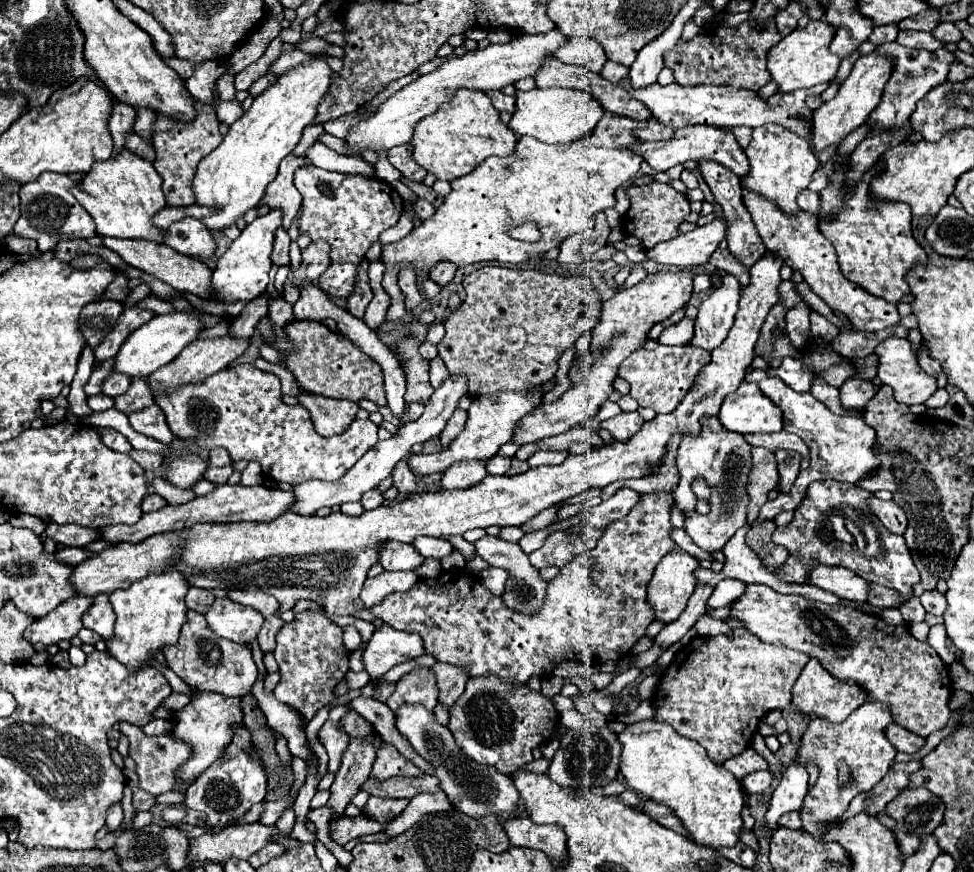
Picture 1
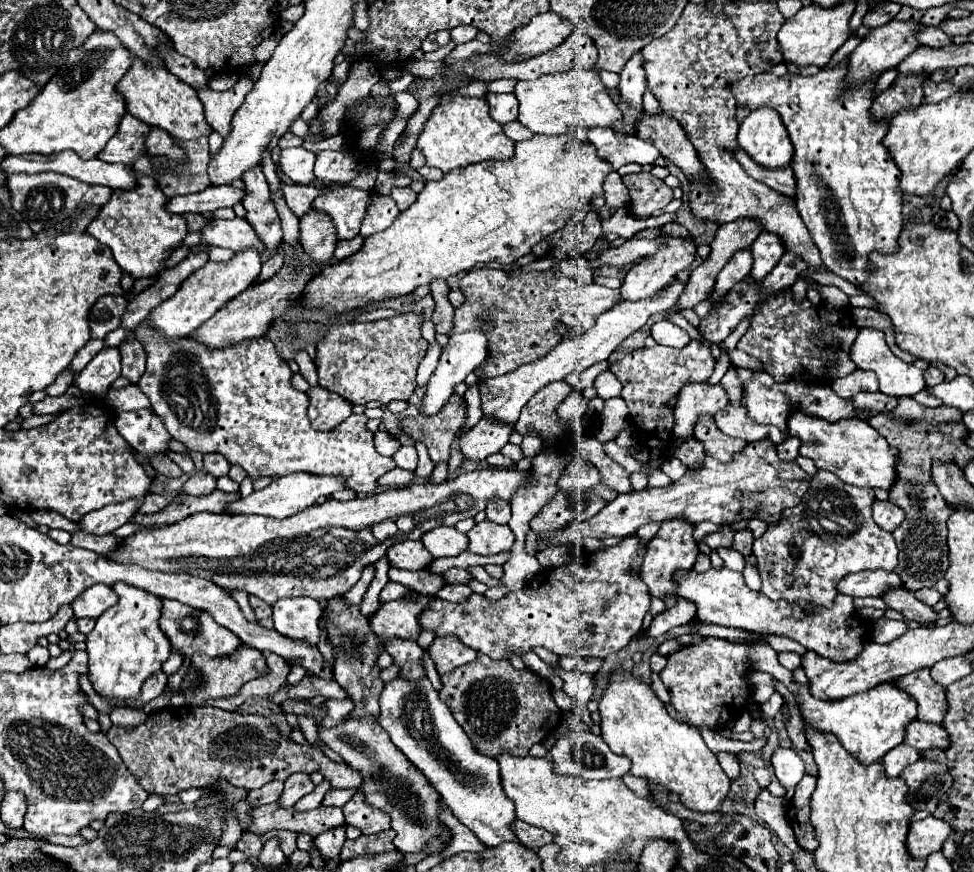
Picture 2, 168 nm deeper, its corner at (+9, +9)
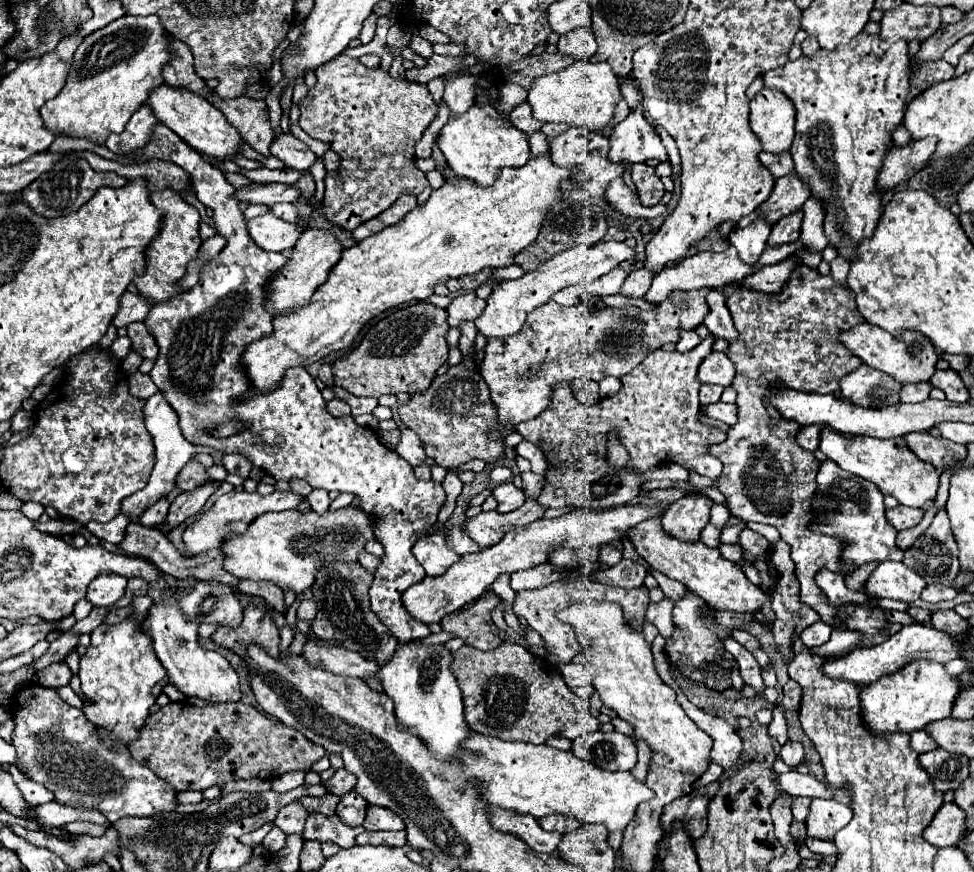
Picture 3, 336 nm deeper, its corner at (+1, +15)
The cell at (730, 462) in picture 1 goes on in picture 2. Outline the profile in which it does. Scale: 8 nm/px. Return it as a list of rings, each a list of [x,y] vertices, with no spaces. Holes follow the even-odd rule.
[[[707,382],[685,384],[679,392],[679,400],[673,410],[675,424],[671,432],[673,434],[671,444],[677,446],[683,440],[693,438],[693,426],[697,426],[697,418],[713,416],[717,414],[717,410],[725,408],[727,404],[729,398],[719,384],[715,386],[709,386]]]

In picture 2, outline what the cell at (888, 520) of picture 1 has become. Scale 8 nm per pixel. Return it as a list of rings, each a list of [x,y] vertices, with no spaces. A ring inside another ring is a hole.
[[[875,500],[875,504],[873,504],[873,520],[881,528],[893,532],[903,522],[903,518],[905,518],[903,510],[897,508],[895,504],[891,504],[889,500]]]

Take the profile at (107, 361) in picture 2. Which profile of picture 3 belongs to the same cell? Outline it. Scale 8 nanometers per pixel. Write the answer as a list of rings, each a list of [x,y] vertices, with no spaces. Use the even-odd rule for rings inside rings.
[[[119,336],[119,338],[113,342],[113,346],[111,346],[111,352],[113,352],[113,356],[117,358],[117,362],[123,362],[123,358],[129,354],[129,350],[131,350],[131,340],[129,340],[129,336]]]

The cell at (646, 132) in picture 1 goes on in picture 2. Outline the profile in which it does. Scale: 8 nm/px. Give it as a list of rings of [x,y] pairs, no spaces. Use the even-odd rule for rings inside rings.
[[[565,70],[559,74],[541,76],[531,82],[517,82],[515,92],[519,100],[519,116],[517,120],[527,126],[533,134],[565,134],[573,128],[595,128],[595,126],[611,126],[621,120],[621,110],[617,104],[605,94],[605,86],[595,70]]]

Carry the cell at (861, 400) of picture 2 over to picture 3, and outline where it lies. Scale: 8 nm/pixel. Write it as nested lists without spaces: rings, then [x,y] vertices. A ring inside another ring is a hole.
[[[917,382],[917,384],[911,384],[911,386],[903,386],[901,390],[901,402],[921,402],[925,398],[929,398],[929,392],[931,392],[931,382]]]

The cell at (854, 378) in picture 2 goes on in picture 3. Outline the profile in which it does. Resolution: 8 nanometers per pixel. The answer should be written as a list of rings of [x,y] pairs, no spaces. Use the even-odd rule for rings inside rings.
[[[861,364],[857,370],[841,378],[839,388],[839,396],[843,400],[849,400],[857,406],[883,408],[899,402],[899,390],[903,386],[897,384],[897,380],[891,376],[885,376],[885,372]]]

